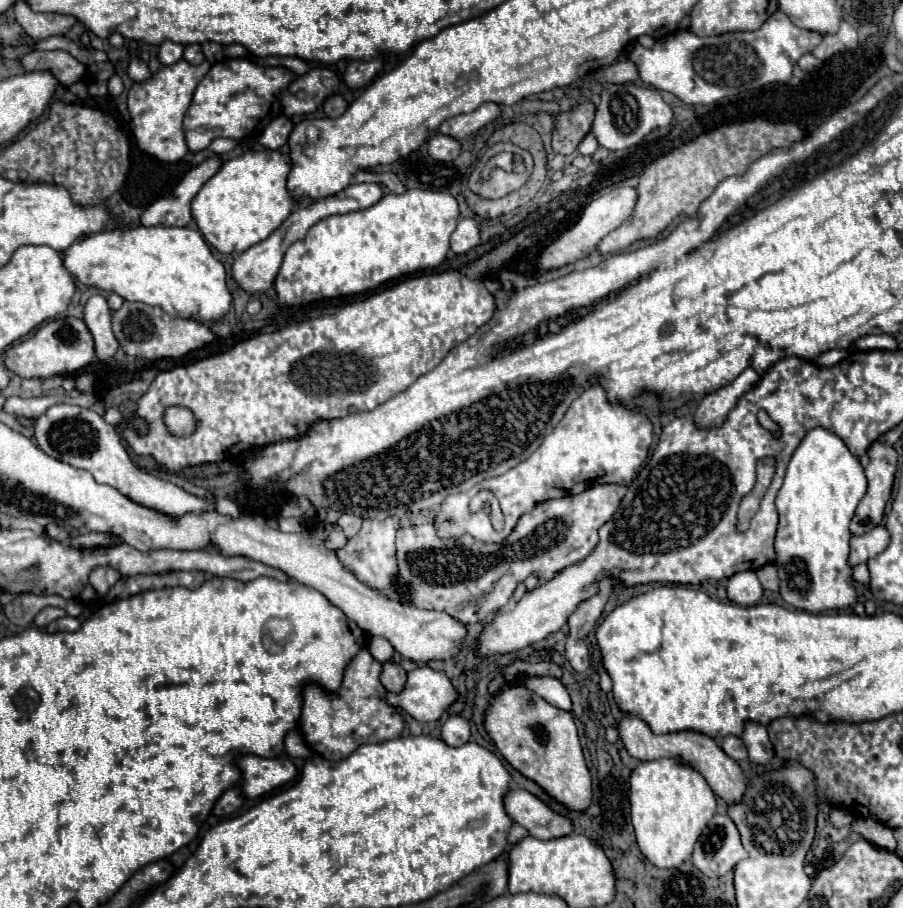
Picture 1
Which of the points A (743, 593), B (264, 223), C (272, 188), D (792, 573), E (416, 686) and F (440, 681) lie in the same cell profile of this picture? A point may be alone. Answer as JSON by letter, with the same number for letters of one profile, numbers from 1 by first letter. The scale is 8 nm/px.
{"A":1,"B":2,"C":2,"D":3,"E":4,"F":4}

